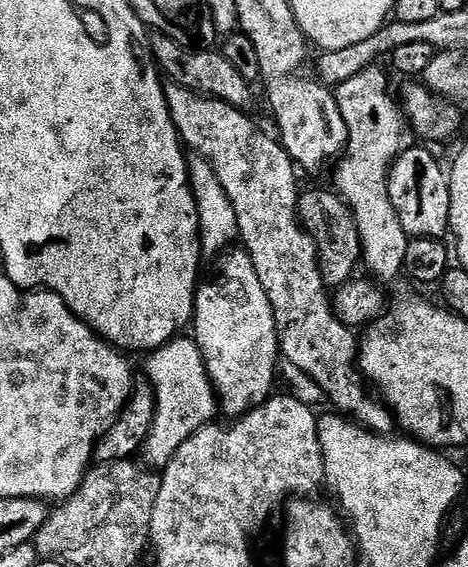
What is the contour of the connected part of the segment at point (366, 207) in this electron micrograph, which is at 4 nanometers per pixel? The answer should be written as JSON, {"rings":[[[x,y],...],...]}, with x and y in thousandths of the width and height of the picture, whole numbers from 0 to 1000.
{"rings":[[[808,123],[771,125],[714,160],[714,176],[722,180],[735,220],[744,220],[748,245],[735,272],[720,282],[722,303],[714,309],[712,328],[756,377],[778,471],[793,478],[788,483],[801,494],[818,496],[861,483],[863,446],[872,446],[878,420],[863,411],[863,397],[855,397],[855,383],[846,383],[829,340],[835,289],[863,259],[863,205],[844,162],[842,168],[833,162],[831,136]]]}

